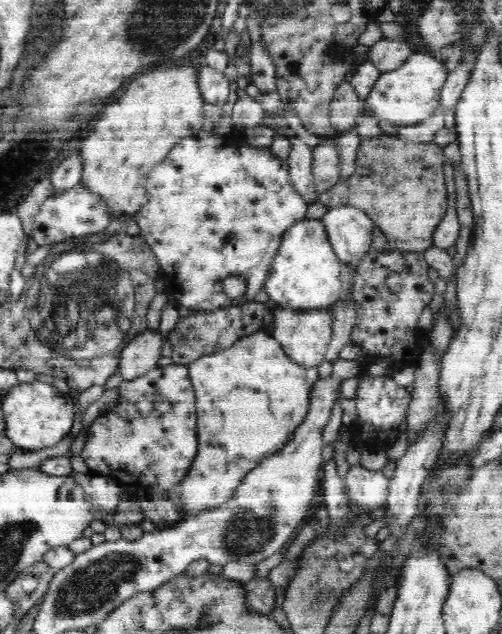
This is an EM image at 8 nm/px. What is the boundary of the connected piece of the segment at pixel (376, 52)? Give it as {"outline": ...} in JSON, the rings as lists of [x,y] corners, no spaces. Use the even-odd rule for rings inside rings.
{"outline":[[[384,38],[370,47],[366,58],[371,60],[375,69],[381,73],[388,73],[388,71],[398,70],[398,67],[404,65],[413,53],[414,48],[411,42]]]}

